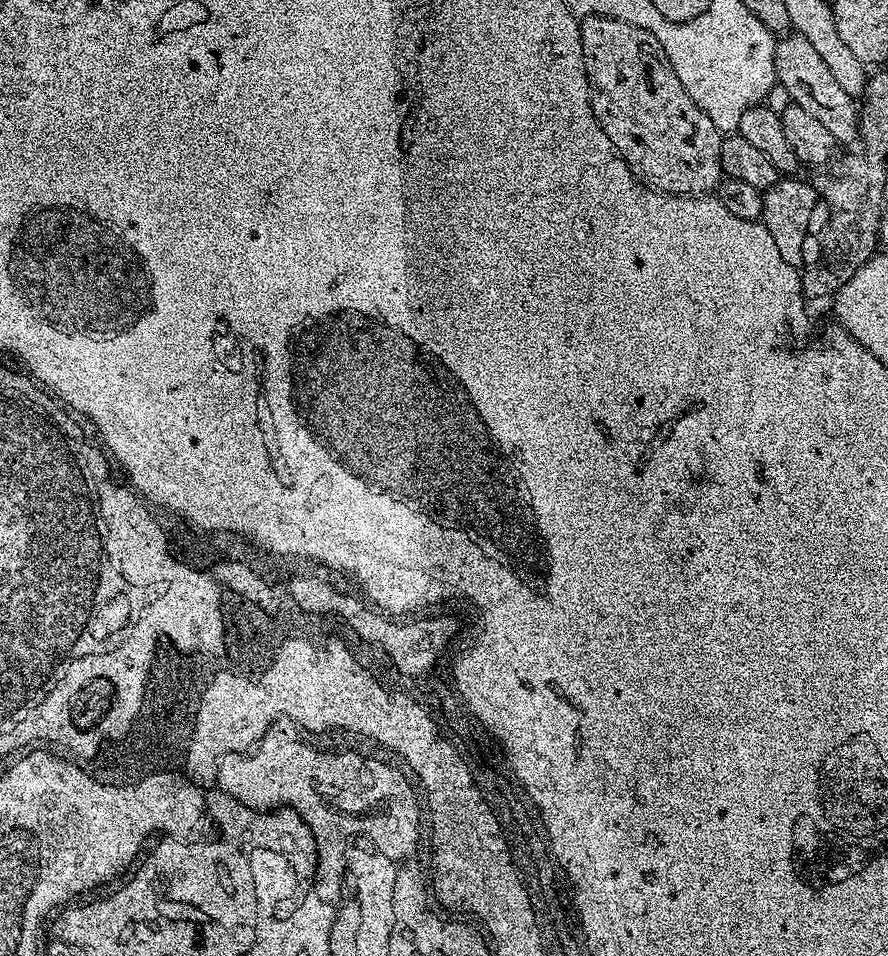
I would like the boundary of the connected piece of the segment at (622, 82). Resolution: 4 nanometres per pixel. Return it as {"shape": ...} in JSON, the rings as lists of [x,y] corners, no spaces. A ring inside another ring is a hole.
{"shape":[[[586,16],[580,20],[580,37],[582,38],[582,58],[586,66],[588,75],[588,87],[592,89],[592,112],[598,118],[602,130],[610,138],[610,142],[620,144],[624,148],[624,156],[636,164],[636,172],[644,172],[644,176],[652,176],[652,184],[660,184],[660,188],[708,188],[708,184],[719,185],[722,179],[720,171],[720,141],[722,133],[706,118],[704,111],[686,94],[686,86],[678,82],[678,74],[674,74],[674,66],[670,66],[668,56],[664,52],[663,46],[646,30],[642,30],[633,24],[627,24],[614,18],[605,16]]]}

